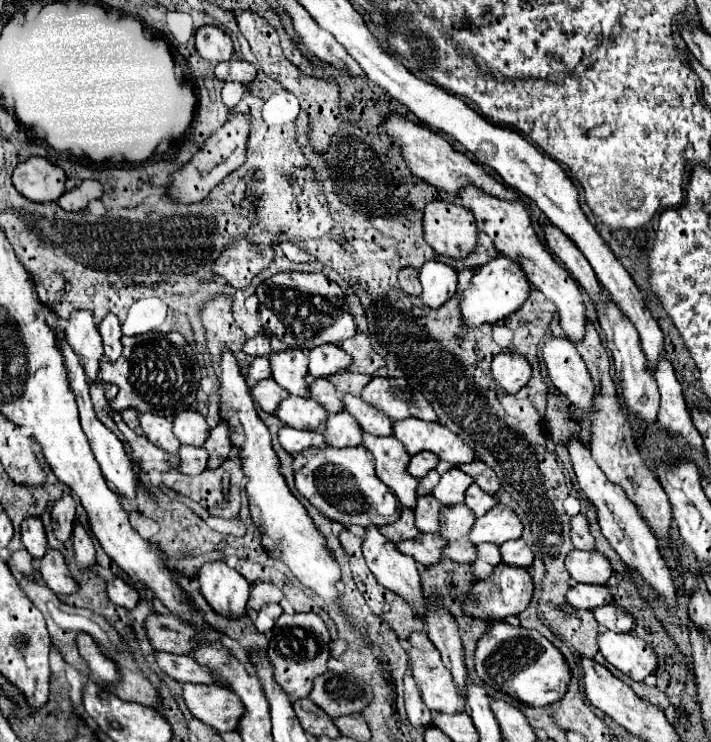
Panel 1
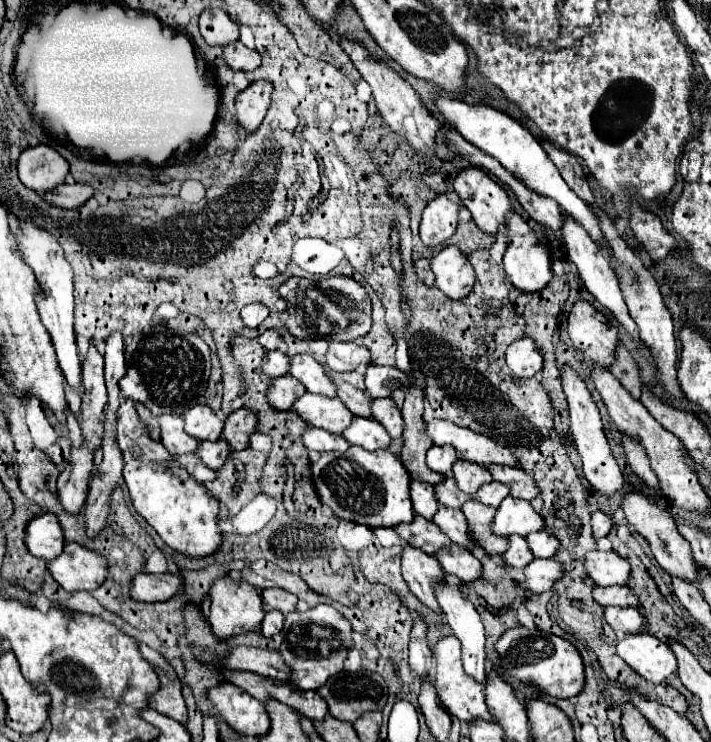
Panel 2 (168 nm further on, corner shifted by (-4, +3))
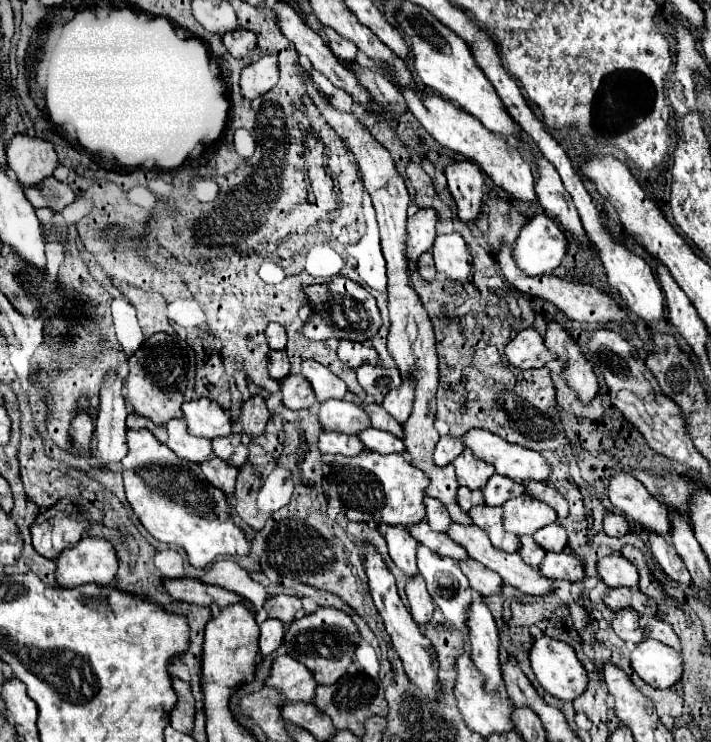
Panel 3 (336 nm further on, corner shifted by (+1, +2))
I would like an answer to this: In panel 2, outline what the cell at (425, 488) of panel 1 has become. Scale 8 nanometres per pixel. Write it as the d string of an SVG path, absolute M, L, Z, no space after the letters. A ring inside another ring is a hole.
M448 476L444 480L444 484L438 484L436 488L436 500L440 500L442 506L452 506L452 508L460 508L466 500L470 500L472 496L464 494L458 486L456 480L452 476Z

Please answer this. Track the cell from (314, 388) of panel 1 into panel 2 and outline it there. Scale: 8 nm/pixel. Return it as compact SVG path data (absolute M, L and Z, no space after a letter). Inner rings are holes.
M340 382L338 384L338 398L346 404L346 408L354 414L354 416L364 416L364 418L370 418L372 416L372 410L370 410L370 404L372 404L372 396L368 396L366 392L346 384L346 382Z

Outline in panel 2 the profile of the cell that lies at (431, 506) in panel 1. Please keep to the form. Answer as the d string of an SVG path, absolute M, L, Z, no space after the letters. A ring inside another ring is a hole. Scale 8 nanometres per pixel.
M440 506L440 512L436 512L434 516L434 524L458 546L472 550L476 544L468 532L468 522L466 516L462 514L462 510L454 510L454 508L446 508Z

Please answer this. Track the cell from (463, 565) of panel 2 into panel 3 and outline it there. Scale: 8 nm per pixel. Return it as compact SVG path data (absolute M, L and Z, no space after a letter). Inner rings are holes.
M471 557L459 561L459 569L463 569L463 575L469 579L471 589L475 589L483 597L487 597L491 593L497 593L503 585L503 581L497 573L491 573L489 569L479 565L479 561L475 561Z

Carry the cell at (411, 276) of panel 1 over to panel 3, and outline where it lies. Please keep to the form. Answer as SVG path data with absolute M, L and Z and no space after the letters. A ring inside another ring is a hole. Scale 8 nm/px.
M429 251L419 257L419 261L417 261L417 271L419 271L419 275L421 275L425 281L433 281L433 279L437 277L435 267L433 267L433 257L431 257Z

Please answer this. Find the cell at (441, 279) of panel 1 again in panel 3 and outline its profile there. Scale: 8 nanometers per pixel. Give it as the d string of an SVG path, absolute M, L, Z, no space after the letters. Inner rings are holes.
M459 233L439 235L431 249L435 269L449 283L463 283L471 273L471 255Z

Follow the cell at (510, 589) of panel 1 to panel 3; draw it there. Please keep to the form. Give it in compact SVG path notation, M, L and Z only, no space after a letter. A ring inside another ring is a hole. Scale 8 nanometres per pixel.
M547 553L539 571L549 579L567 579L571 583L583 579L583 563L571 553Z

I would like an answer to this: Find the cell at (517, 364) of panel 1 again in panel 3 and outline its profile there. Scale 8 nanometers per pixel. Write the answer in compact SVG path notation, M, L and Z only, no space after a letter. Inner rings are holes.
M523 329L515 339L511 339L505 347L507 361L517 369L539 369L545 367L553 355L547 351L543 337L535 329Z

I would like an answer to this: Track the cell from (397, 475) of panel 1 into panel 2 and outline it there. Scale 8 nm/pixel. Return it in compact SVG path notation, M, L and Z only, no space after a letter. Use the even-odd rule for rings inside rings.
M412 480L412 502L414 510L428 520L432 520L440 508L434 496L434 488L430 484L420 484L418 480Z

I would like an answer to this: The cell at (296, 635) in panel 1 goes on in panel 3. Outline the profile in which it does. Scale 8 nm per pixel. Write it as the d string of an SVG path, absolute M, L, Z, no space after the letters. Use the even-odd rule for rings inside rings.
M319 607L315 613L303 615L291 621L285 631L283 645L287 647L287 655L299 659L307 669L311 669L317 685L331 685L339 677L347 673L347 665L353 661L355 647L359 643L359 631L351 617L333 607Z

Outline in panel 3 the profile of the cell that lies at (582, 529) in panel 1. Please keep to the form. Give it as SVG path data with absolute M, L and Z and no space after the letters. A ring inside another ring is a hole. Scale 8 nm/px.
M607 513L603 519L603 529L611 537L621 537L621 535L629 533L629 523L625 517L621 517L617 513Z

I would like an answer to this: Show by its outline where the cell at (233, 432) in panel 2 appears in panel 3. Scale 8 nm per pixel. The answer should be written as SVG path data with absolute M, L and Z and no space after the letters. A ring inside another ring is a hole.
M255 395L241 405L241 413L235 421L235 431L245 433L249 437L259 437L265 431L267 419L269 411L265 407L265 399L261 395Z

